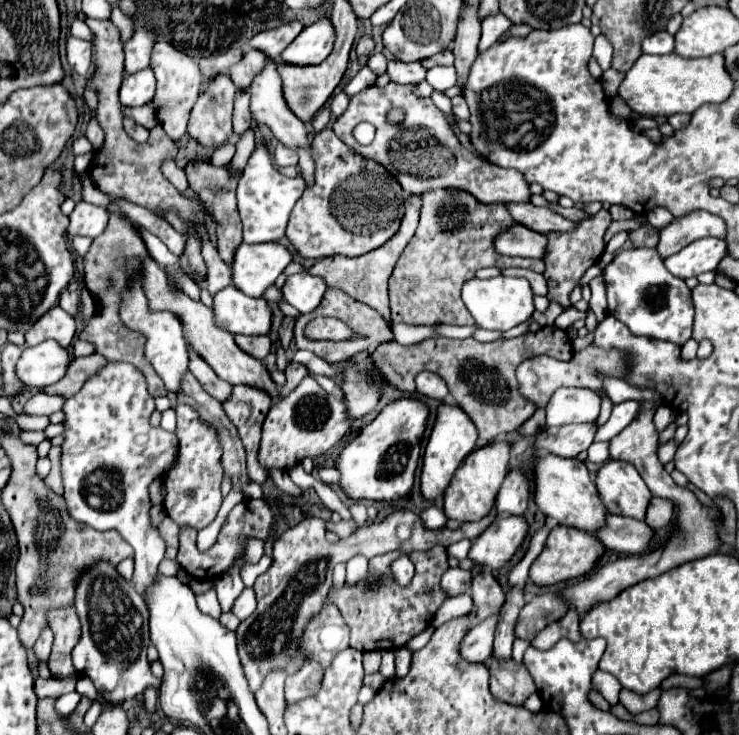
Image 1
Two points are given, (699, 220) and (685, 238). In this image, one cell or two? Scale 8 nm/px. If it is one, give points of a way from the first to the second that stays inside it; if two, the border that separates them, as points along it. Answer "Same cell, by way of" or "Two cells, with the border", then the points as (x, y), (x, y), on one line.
Same cell, by way of (695, 231)

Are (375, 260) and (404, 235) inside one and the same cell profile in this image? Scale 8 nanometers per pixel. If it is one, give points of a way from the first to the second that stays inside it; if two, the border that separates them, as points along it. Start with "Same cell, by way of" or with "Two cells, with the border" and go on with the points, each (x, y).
Same cell, by way of (391, 251)

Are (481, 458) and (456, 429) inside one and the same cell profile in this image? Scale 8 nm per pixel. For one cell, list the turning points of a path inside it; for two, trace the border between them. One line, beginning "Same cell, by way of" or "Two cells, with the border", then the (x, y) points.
Two cells, with the border (441, 499), (458, 467), (479, 445)

